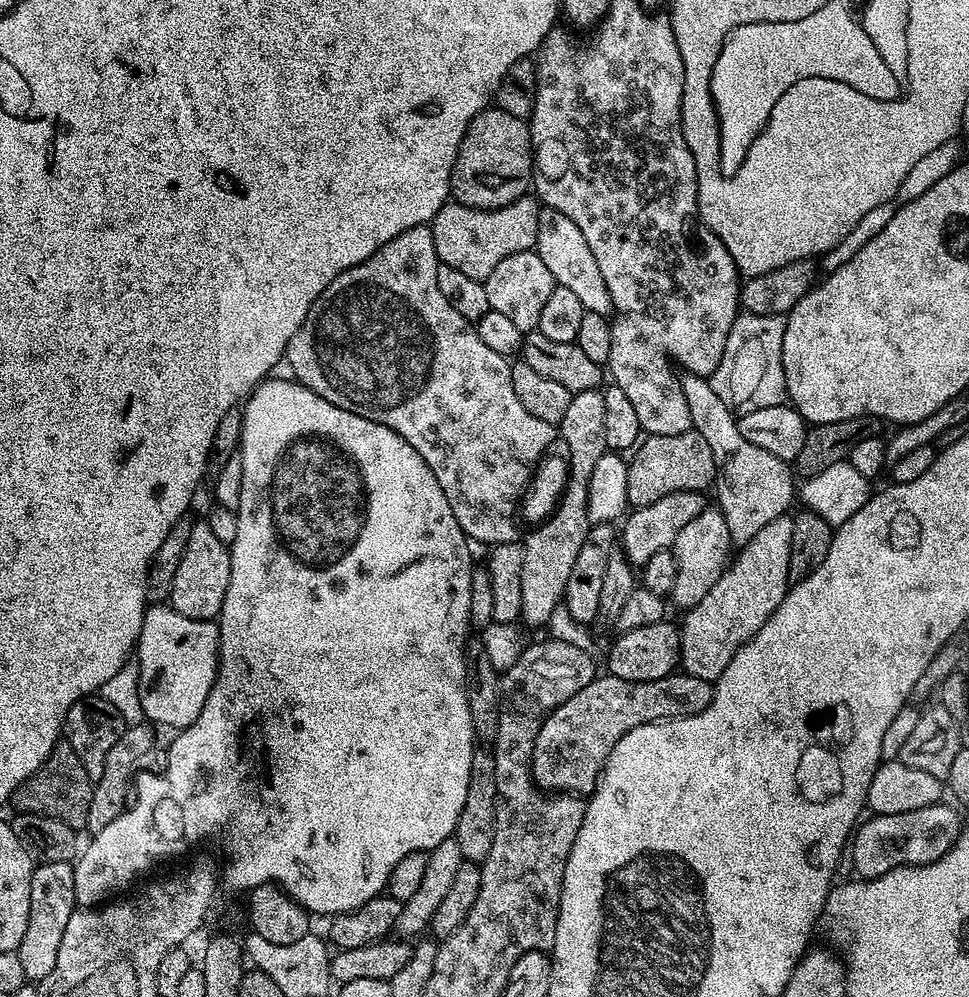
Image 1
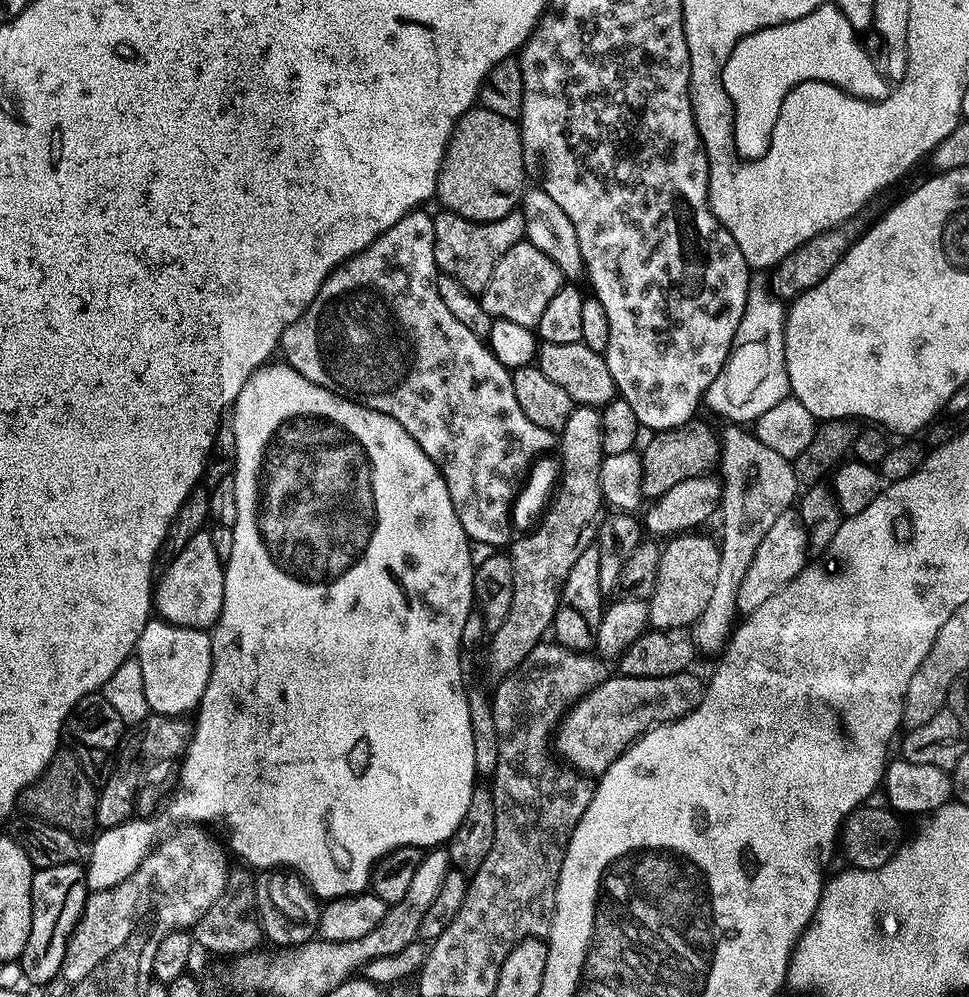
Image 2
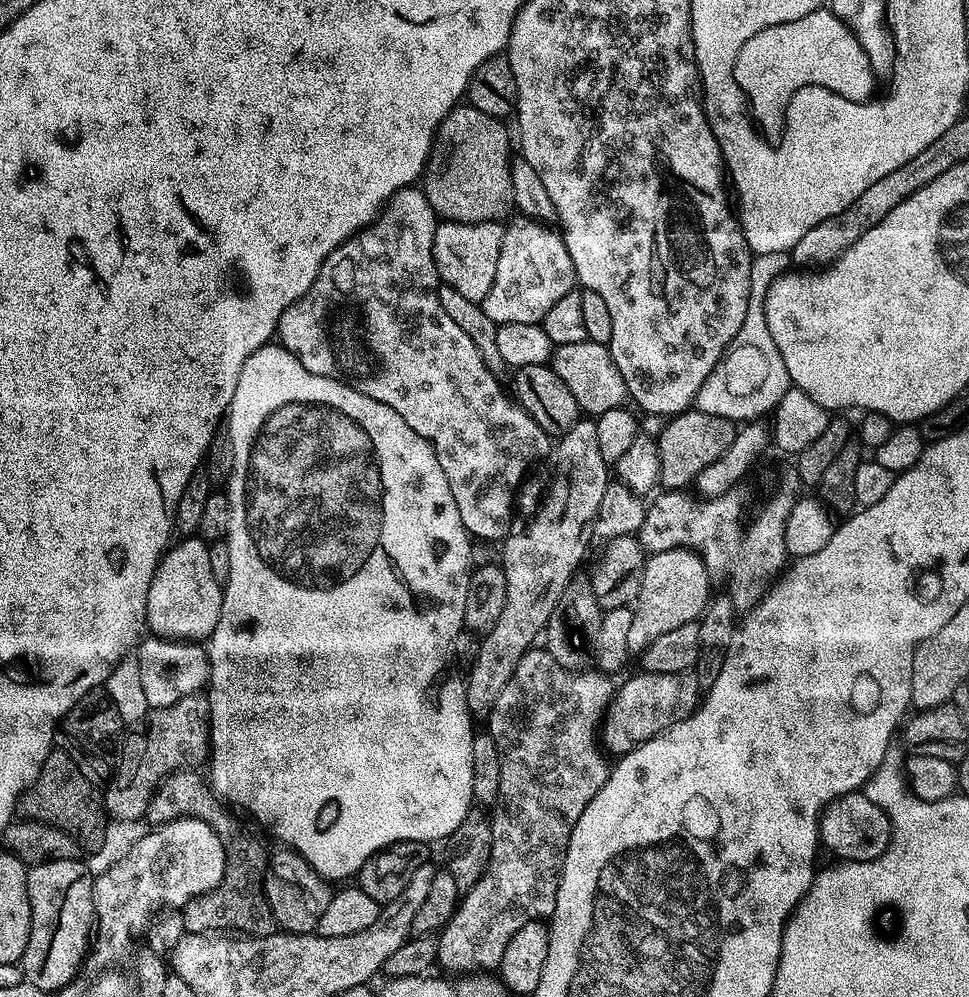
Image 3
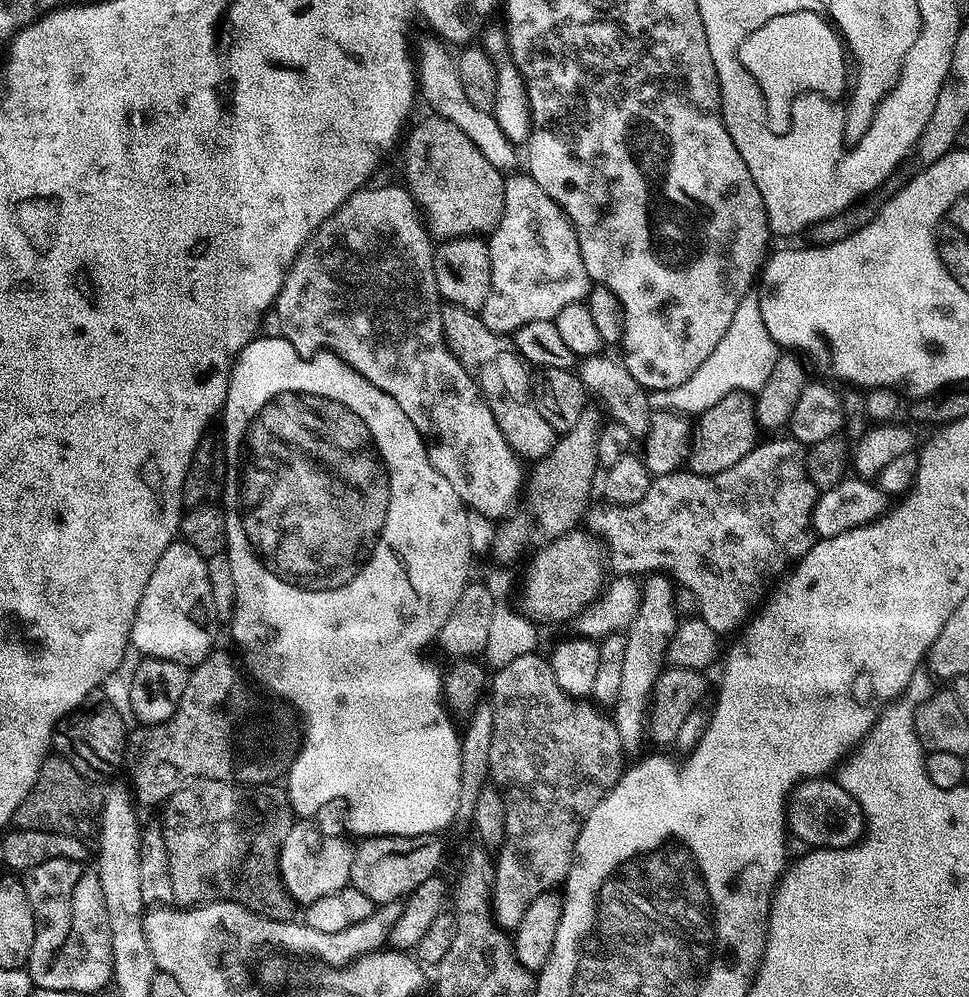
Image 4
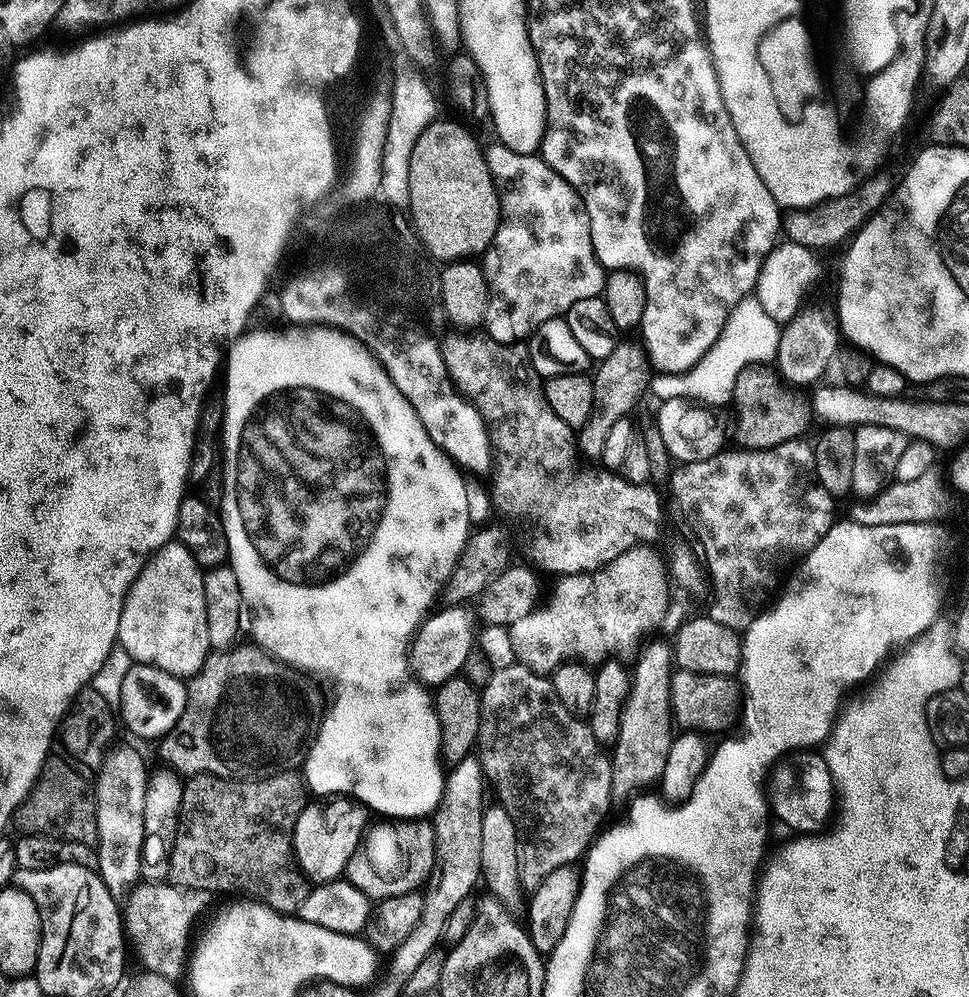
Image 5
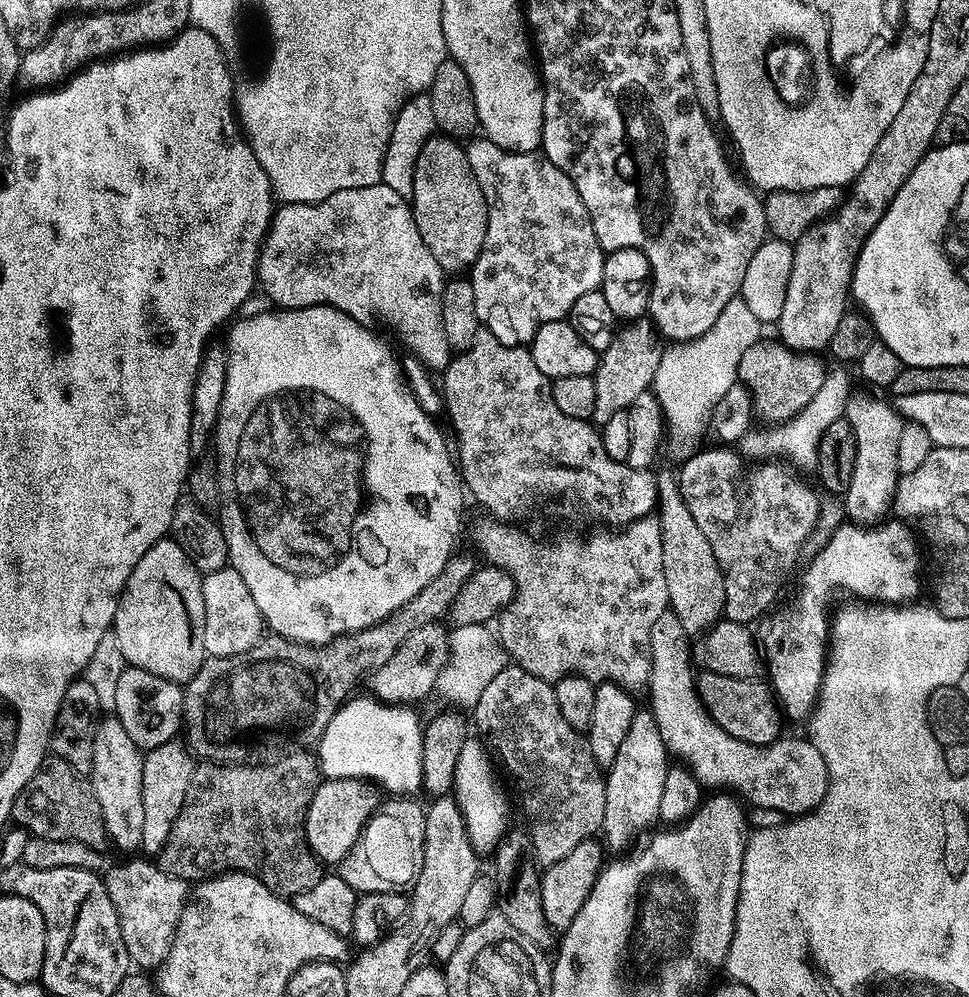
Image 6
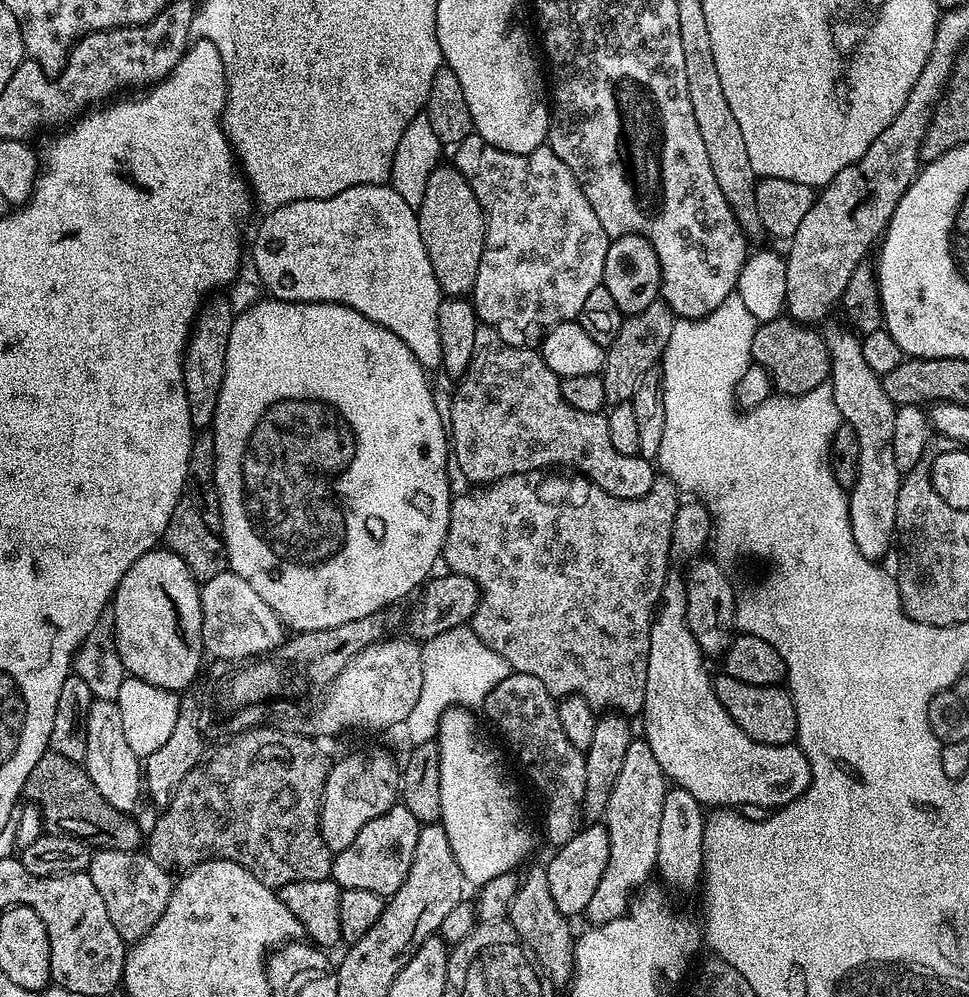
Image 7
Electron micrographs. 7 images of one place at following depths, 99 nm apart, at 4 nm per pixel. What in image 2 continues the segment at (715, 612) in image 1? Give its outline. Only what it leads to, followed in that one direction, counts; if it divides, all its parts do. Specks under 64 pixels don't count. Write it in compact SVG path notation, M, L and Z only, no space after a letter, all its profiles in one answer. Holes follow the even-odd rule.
M792 510L778 514L778 518L774 518L774 526L766 530L766 538L762 538L754 554L754 562L750 570L746 570L746 578L742 578L736 599L737 609L749 614L758 610L766 602L766 598L774 598L774 594L786 587L804 569L805 564L809 563L808 552L810 553L808 531L801 523L799 515Z

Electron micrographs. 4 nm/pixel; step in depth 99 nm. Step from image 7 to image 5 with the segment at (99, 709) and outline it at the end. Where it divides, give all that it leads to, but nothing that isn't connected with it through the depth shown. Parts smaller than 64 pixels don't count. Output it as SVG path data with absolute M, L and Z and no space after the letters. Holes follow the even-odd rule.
M113 747L104 764L95 773L96 817L98 818L98 869L106 890L117 902L136 887L141 879L141 856L143 854L143 807L150 777L144 770L144 760L132 748Z

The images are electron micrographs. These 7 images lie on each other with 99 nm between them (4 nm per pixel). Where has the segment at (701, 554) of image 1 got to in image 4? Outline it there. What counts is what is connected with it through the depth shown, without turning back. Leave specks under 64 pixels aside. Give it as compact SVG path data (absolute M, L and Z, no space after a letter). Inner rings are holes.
M652 574L643 581L640 590L640 605L636 617L626 629L626 655L622 661L622 686L614 701L614 719L620 741L632 746L646 736L646 715L650 707L656 679L666 667L670 638L676 632L677 585L667 575Z

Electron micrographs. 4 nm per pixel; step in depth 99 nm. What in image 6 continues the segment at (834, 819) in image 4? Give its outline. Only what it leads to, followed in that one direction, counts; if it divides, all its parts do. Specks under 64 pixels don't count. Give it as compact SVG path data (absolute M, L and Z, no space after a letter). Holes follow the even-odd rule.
M669 610L662 614L662 618L658 618L658 622L654 622L654 630L650 632L650 646L652 647L652 676L648 680L648 688L650 693L652 692L652 705L650 705L650 711L653 717L655 717L658 722L658 730L662 734L662 740L666 747L668 747L669 753L673 757L683 756L685 763L692 769L695 773L697 780L700 781L701 785L707 786L708 784L712 787L712 790L733 790L735 793L748 796L747 803L749 805L757 804L760 808L769 808L772 812L781 812L781 817L784 818L795 818L798 816L806 816L815 812L816 808L819 807L821 802L826 798L828 793L828 771L826 770L826 762L822 758L822 754L818 754L818 746L814 746L811 739L805 738L804 740L800 736L788 736L785 735L783 738L775 740L772 744L747 744L742 742L738 738L734 738L730 734L726 734L722 730L722 726L718 726L710 718L704 707L701 706L700 697L696 693L696 676L692 668L694 669L694 652L690 647L688 648L688 640L690 640L690 633L686 630L682 630L682 622L678 622L678 618L674 613Z

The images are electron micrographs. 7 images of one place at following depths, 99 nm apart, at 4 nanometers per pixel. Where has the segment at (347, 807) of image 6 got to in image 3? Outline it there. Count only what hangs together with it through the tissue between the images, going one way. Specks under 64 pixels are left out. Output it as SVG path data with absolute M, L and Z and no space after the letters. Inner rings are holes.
M287 846L279 850L281 852L271 853L268 872L264 876L264 893L272 911L272 919L288 934L315 933L318 918L322 918L322 910L330 906L333 885L320 876L299 853Z

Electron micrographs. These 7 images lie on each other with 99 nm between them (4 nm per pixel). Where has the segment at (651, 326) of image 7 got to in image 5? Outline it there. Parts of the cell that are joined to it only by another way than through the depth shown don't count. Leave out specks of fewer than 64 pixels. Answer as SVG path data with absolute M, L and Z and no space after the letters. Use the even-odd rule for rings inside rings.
M617 343L616 349L604 360L599 361L597 372L593 373L595 407L583 426L578 430L578 450L592 460L599 459L603 443L615 422L625 419L635 406L640 394L645 392L650 380L650 365L641 347L636 343Z

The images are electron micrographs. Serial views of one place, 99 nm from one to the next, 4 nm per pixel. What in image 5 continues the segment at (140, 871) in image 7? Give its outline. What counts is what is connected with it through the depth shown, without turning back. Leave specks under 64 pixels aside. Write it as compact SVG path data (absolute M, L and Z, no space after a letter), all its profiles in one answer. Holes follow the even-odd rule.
M137 883L126 898L129 904L128 909L127 906L123 909L122 920L131 945L133 942L141 962L144 963L143 967L154 974L162 974L166 978L179 981L180 975L186 972L184 916L192 920L199 914L201 897L196 894L172 896L173 889L166 887L168 886L161 886L159 883Z

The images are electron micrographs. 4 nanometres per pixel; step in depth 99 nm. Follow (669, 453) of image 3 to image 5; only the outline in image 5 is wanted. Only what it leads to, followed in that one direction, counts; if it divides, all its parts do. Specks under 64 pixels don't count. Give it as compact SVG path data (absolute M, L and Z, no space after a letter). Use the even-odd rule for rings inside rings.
M746 370L738 374L738 382L734 382L730 408L736 411L736 440L740 443L737 445L741 449L773 448L782 442L805 435L804 426L810 414L805 401L803 404L802 401L792 400L790 395L779 392L779 381L771 371L769 372L768 370Z

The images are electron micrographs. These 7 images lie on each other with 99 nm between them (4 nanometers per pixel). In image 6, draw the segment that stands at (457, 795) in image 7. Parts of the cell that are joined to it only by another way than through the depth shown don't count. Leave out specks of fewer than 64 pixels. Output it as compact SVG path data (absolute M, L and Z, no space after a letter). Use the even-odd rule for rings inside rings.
M469 738L465 740L462 746L462 754L458 754L458 766L456 767L454 786L461 794L458 798L465 815L465 823L468 825L468 837L472 842L473 848L480 854L484 854L486 851L489 853L503 839L504 833L508 830L506 828L508 826L508 800L510 804L510 796L506 788L506 793L504 793L503 786L496 781L497 769L494 767L494 764L494 769L492 769L491 763L493 764L493 761L490 759L489 753L479 739Z

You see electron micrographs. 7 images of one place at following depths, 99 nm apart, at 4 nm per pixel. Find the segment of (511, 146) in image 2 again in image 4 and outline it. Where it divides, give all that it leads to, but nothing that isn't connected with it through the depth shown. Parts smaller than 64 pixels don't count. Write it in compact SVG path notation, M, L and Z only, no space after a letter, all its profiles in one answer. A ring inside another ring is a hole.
M435 114L429 115L429 120L424 120L416 129L407 135L406 144L408 146L404 150L404 180L408 193L416 200L416 205L420 207L421 212L424 213L424 218L428 226L429 232L437 241L443 242L445 240L453 240L459 236L478 236L483 237L485 234L490 234L498 226L498 222L502 222L504 217L504 181L506 179L505 173L498 171L494 166L490 166L489 160L486 159L486 154L482 154L482 150L478 150L478 146L474 146L474 142L470 140L462 132L458 130L458 126L454 126L454 122L446 122L446 118L437 116Z

